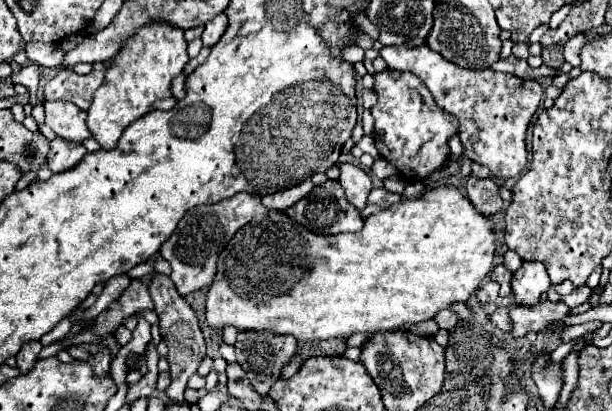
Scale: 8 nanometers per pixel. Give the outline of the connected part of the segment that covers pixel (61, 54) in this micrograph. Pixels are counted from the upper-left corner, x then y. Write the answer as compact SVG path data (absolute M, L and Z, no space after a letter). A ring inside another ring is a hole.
M29 42L25 46L25 54L29 56L31 62L51 68L61 68L65 58L65 50L59 44L52 43Z

